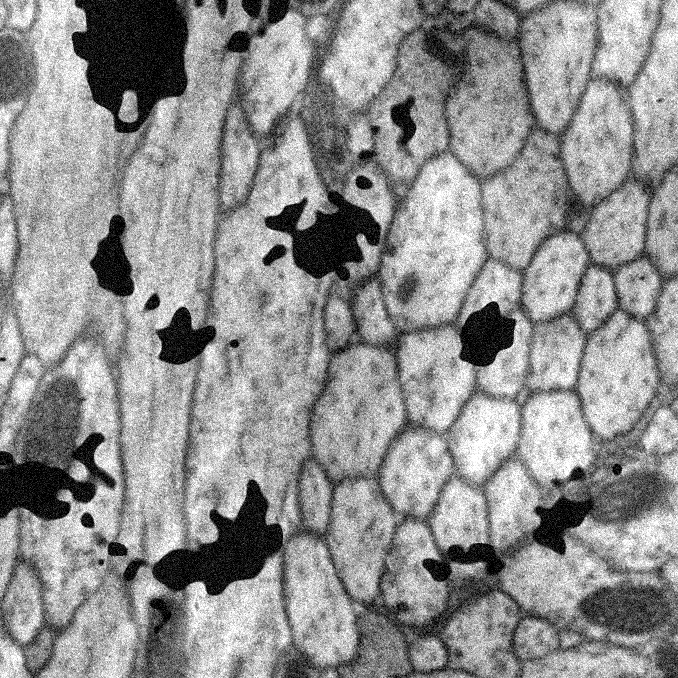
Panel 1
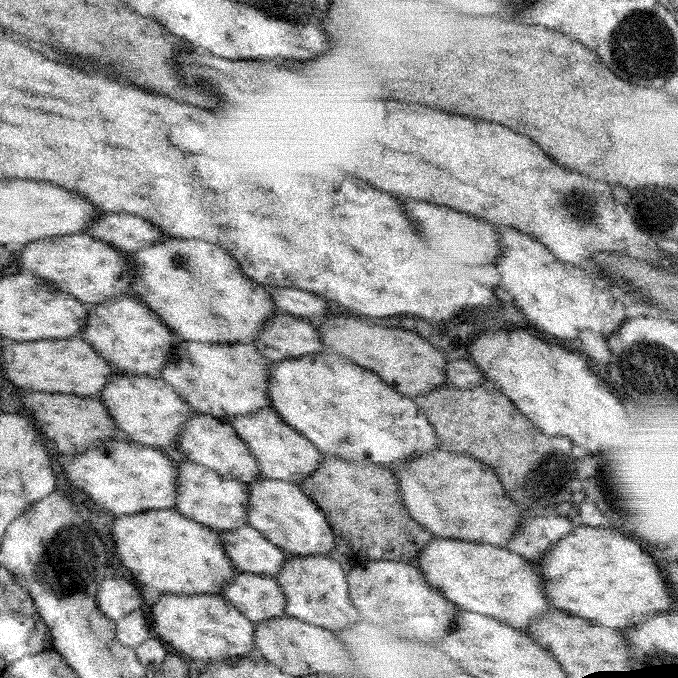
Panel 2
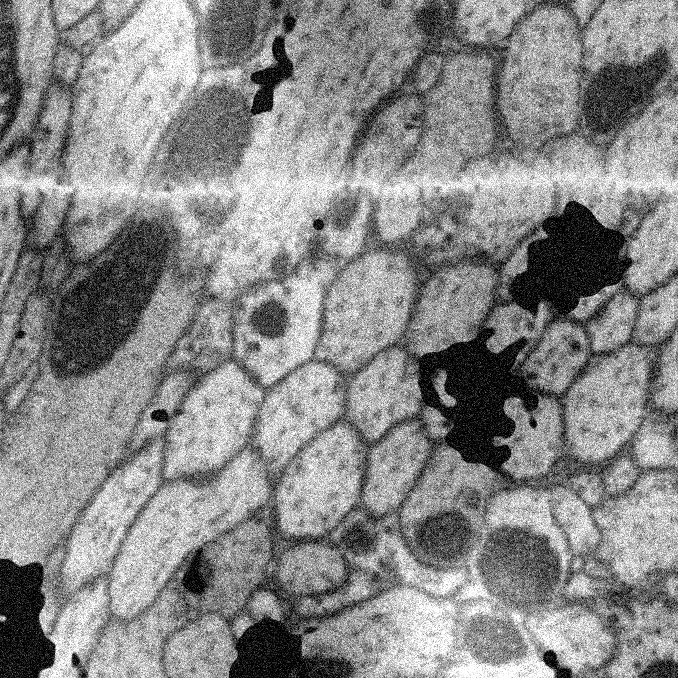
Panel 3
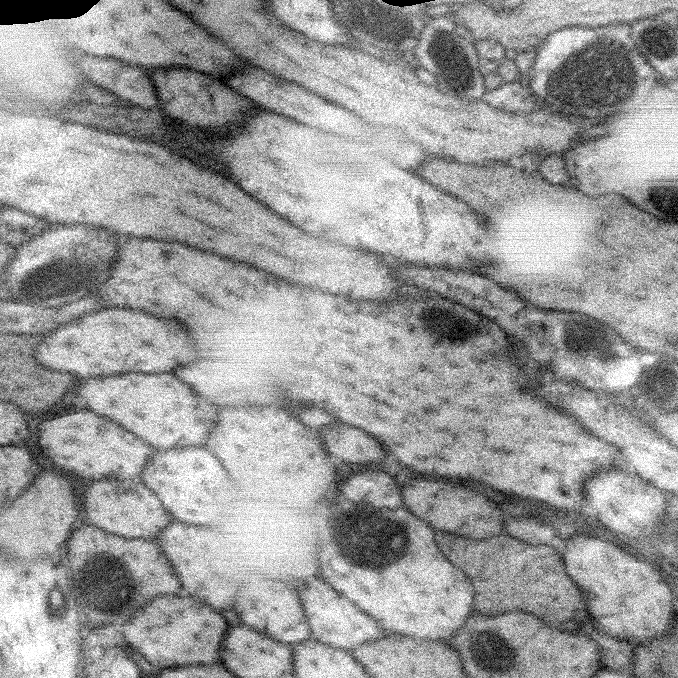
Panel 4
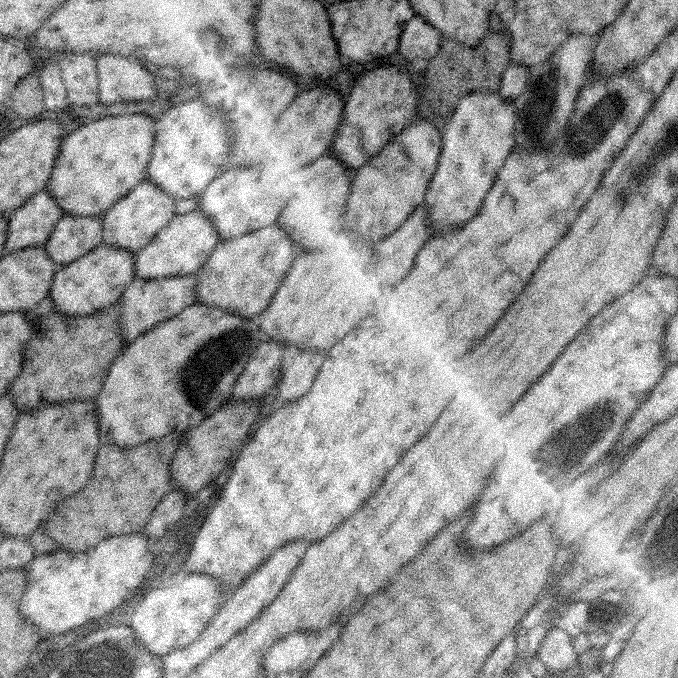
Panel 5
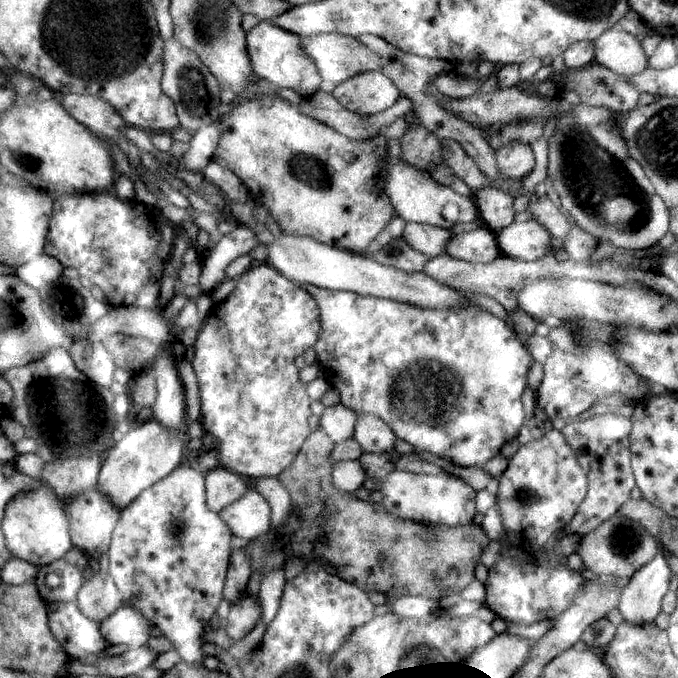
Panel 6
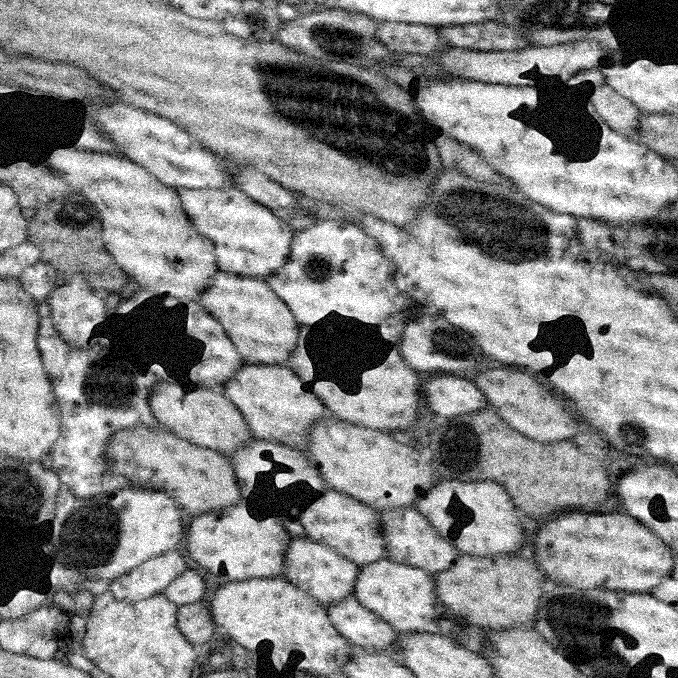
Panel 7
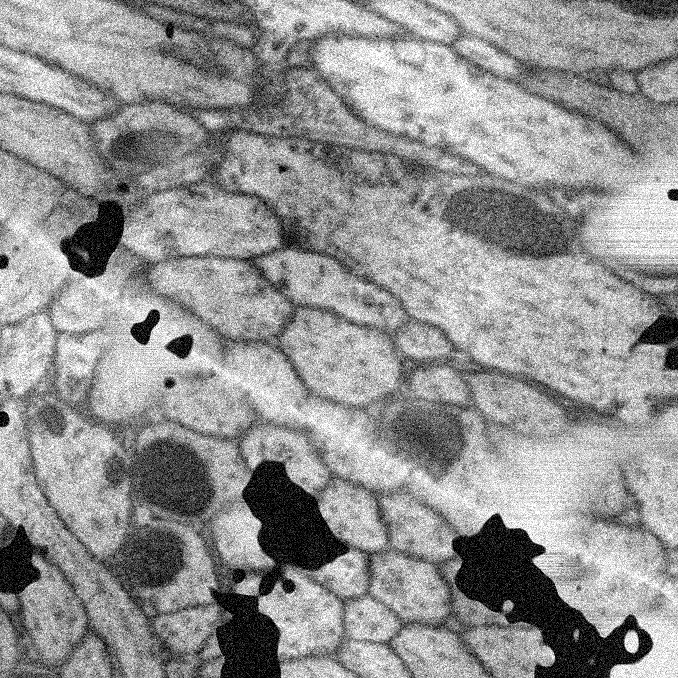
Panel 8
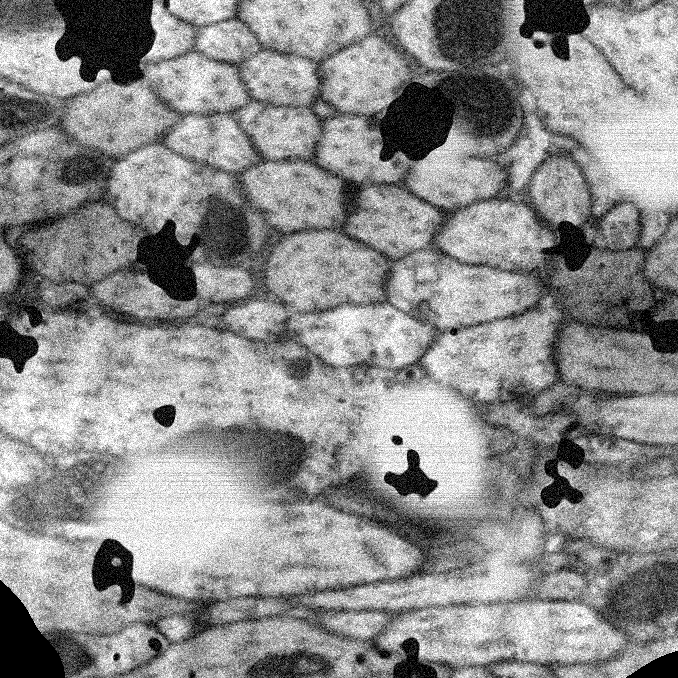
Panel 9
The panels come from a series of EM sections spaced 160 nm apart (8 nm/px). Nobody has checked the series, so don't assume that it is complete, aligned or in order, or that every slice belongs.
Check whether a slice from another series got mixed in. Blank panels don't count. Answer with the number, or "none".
6

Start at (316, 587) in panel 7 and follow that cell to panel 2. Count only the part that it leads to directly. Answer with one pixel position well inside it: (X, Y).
(205, 497)

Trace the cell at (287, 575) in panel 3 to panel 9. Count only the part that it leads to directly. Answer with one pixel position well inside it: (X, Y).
(559, 195)

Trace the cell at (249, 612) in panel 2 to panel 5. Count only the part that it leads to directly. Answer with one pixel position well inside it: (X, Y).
(28, 226)

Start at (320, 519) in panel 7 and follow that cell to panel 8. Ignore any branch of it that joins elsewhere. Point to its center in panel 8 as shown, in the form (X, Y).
(345, 511)

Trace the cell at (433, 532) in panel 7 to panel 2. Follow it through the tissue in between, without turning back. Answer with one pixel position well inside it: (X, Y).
(285, 455)

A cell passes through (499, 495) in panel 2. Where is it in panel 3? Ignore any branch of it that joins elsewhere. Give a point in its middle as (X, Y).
(539, 91)

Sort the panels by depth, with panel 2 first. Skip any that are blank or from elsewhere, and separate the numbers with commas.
2, 1, 5, 4, 8, 9, 3, 7

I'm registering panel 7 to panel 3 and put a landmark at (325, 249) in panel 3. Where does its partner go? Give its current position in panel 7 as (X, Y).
(390, 321)

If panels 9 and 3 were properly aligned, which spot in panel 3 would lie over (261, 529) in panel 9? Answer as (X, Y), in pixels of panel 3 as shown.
(122, 171)

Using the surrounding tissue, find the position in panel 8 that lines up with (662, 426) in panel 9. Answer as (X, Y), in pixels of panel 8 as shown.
(108, 100)

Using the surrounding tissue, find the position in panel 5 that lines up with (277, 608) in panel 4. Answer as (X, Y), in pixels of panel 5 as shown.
(161, 271)

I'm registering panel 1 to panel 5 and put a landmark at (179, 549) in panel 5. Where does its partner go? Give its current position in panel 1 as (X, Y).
(326, 90)

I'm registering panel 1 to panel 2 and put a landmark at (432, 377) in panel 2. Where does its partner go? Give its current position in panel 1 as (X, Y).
(377, 196)

